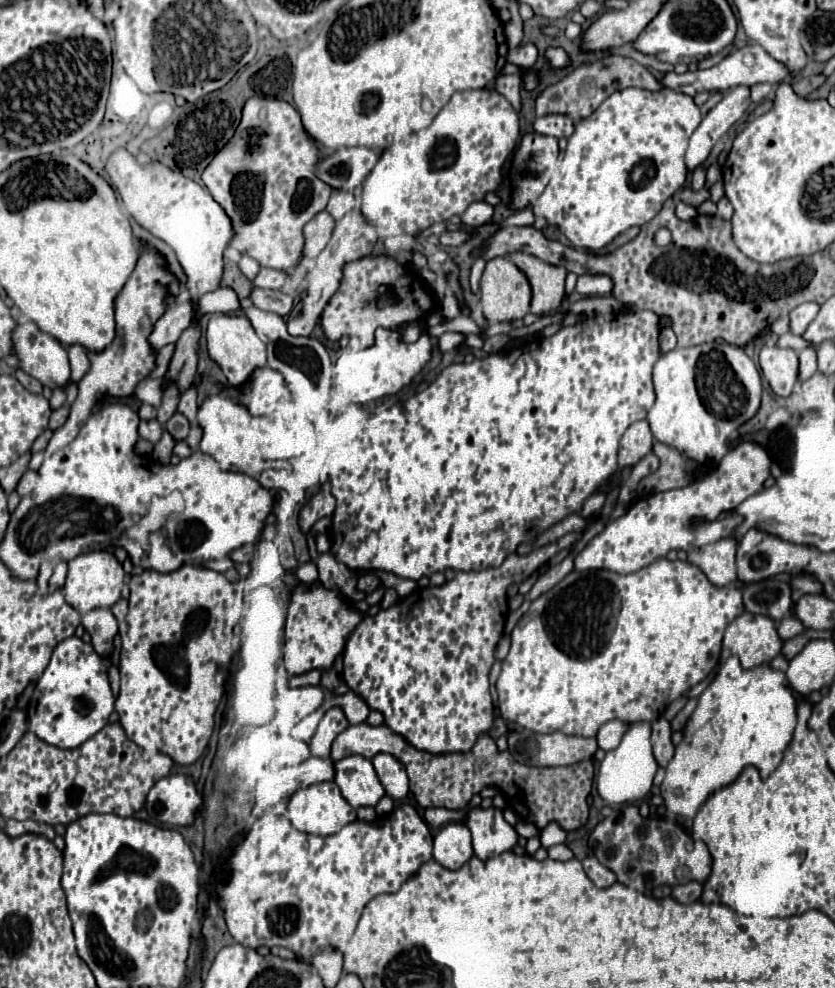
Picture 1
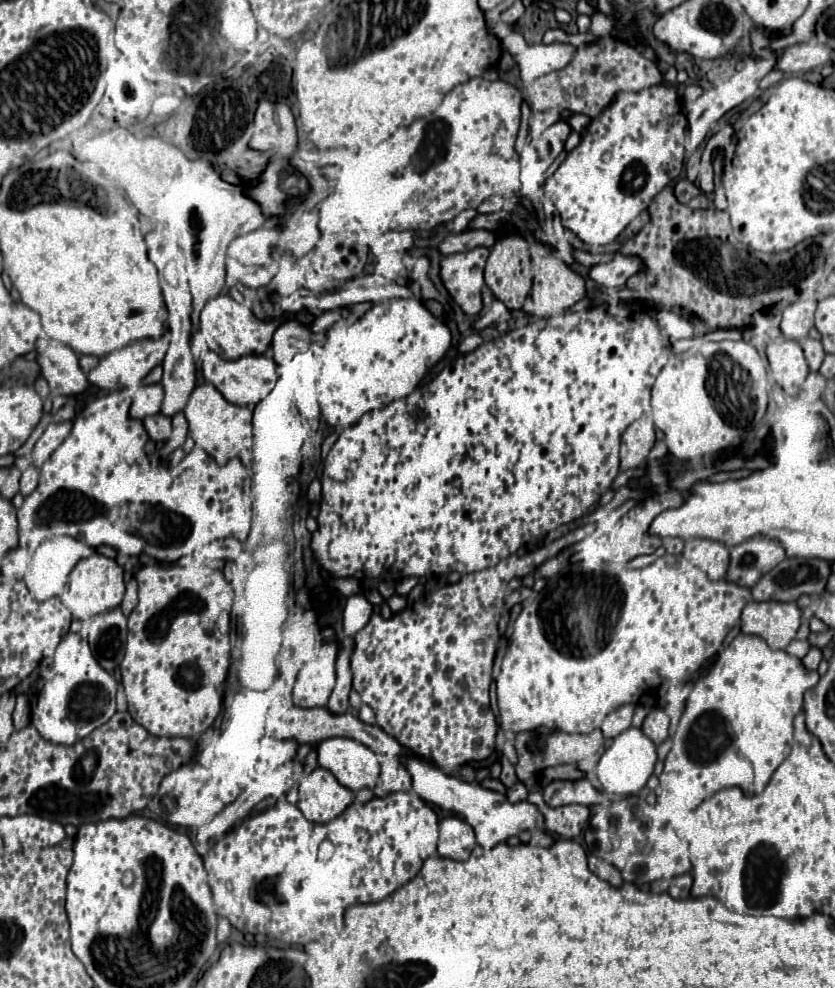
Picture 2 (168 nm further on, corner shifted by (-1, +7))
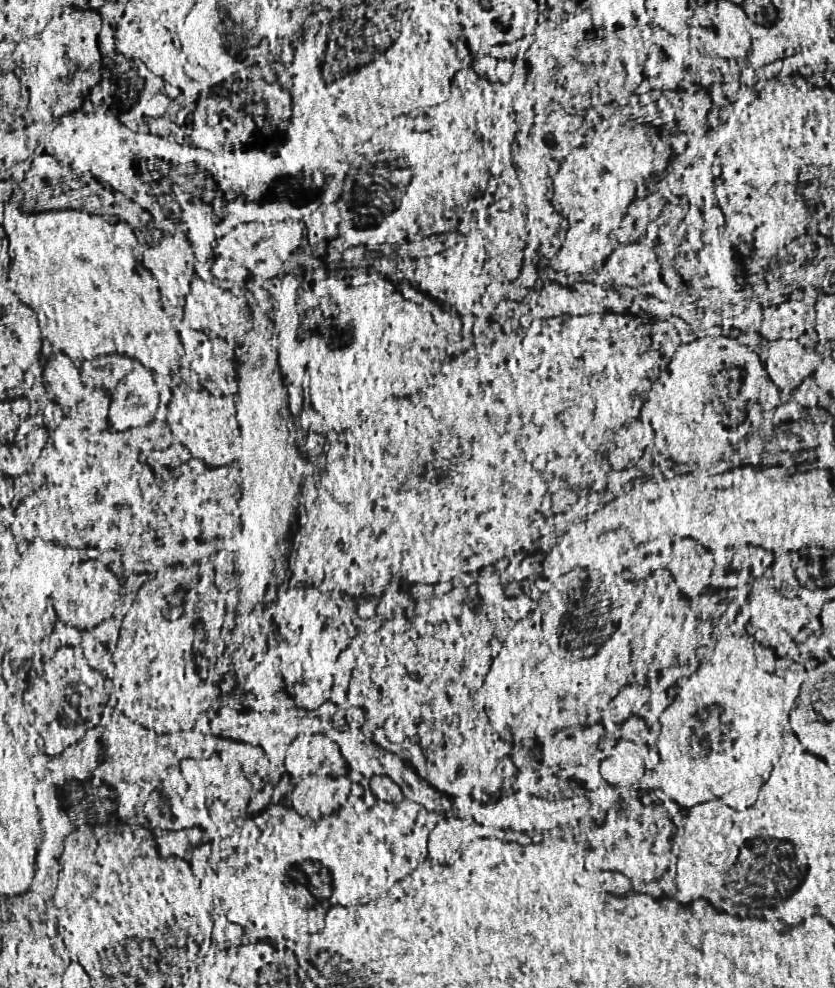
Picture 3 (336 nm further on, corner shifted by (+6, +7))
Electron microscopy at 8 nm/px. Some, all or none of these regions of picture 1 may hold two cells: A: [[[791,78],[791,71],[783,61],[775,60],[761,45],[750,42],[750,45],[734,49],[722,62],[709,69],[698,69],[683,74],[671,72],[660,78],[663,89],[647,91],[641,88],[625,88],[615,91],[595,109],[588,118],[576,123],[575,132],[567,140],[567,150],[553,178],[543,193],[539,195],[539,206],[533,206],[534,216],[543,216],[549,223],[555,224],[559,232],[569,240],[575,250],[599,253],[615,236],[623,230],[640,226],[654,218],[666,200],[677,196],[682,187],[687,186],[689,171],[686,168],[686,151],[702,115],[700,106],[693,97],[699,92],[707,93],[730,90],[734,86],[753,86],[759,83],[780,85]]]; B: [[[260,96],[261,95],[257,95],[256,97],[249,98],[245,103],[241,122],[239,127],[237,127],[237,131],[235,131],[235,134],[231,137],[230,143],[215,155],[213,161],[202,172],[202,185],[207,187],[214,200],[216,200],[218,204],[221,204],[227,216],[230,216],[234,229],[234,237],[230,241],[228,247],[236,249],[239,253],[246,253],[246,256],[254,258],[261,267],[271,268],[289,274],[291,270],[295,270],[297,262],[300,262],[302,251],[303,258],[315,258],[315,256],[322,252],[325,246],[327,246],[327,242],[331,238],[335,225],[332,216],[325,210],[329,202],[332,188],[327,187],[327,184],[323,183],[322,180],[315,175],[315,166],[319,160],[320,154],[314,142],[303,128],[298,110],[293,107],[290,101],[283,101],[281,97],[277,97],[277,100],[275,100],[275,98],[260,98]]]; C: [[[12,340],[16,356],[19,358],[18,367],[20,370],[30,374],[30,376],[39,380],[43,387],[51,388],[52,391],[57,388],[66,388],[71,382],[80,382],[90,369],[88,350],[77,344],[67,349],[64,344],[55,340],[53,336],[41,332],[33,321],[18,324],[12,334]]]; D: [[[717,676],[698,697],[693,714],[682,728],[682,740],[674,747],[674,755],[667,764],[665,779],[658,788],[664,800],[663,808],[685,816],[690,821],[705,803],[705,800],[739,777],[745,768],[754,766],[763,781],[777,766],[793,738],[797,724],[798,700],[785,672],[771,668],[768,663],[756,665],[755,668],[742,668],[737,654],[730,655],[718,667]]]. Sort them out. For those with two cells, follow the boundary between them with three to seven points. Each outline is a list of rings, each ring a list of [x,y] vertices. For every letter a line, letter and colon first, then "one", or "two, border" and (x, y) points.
A: two, border (664, 88), (668, 87), (681, 91), (692, 97)
B: two, border (324, 210), (319, 211), (302, 228), (302, 250)
C: two, border (68, 349), (66, 351), (70, 369), (70, 382)
D: one

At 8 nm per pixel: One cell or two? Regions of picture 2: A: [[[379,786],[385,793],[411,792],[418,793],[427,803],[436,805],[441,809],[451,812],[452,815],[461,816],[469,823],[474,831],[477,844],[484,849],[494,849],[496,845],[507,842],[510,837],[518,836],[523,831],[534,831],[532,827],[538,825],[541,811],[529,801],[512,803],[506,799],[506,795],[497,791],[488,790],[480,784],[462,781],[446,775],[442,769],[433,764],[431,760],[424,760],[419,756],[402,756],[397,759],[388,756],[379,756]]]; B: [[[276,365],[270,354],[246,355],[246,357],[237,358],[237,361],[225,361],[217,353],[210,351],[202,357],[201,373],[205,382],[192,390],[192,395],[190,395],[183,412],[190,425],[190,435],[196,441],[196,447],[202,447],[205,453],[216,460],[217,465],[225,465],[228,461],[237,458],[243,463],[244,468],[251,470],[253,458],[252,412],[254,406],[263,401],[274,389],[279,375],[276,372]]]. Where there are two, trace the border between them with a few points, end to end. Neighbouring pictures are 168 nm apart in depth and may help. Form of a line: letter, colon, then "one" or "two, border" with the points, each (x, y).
A: two, border (400, 759), (400, 762), (411, 777), (412, 790)
B: two, border (205, 382), (209, 382), (228, 401), (253, 407)

